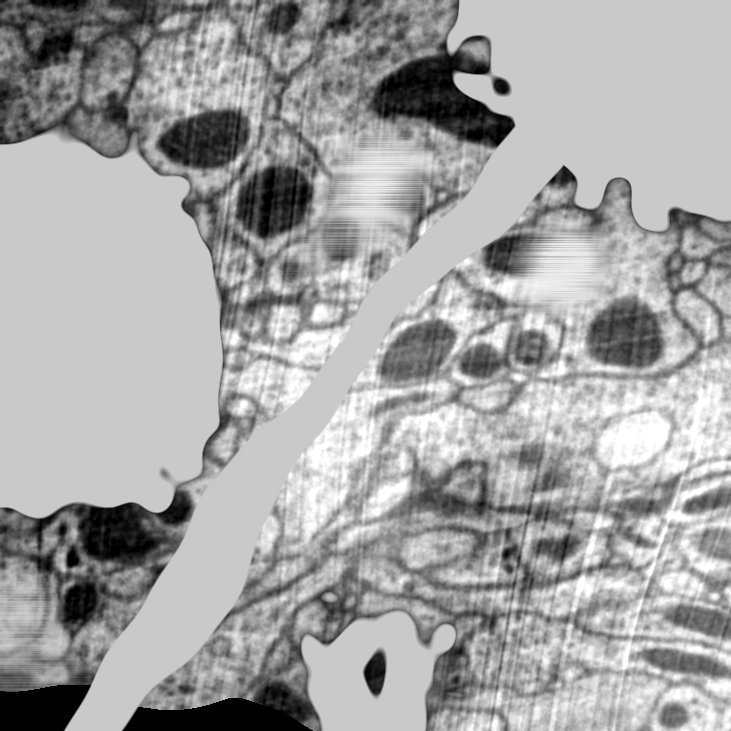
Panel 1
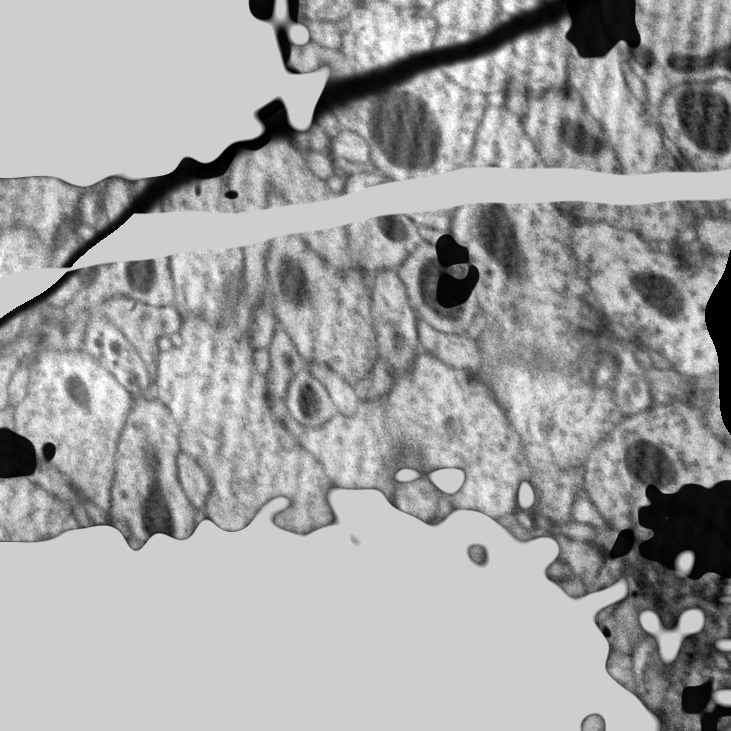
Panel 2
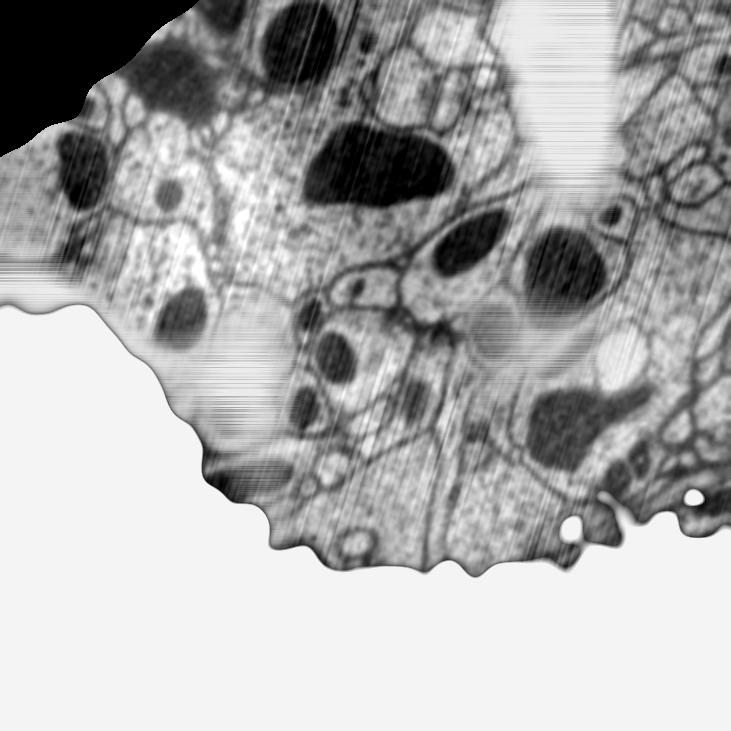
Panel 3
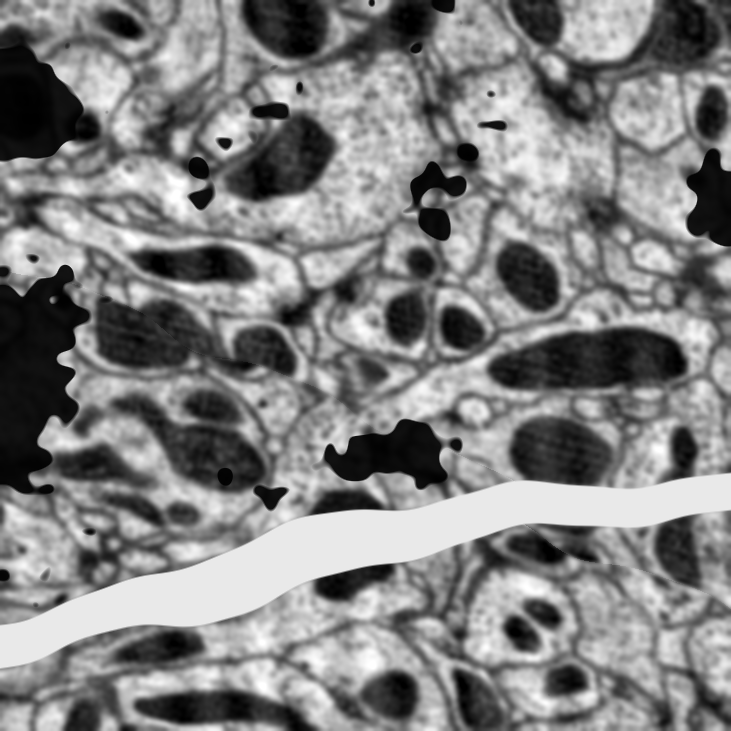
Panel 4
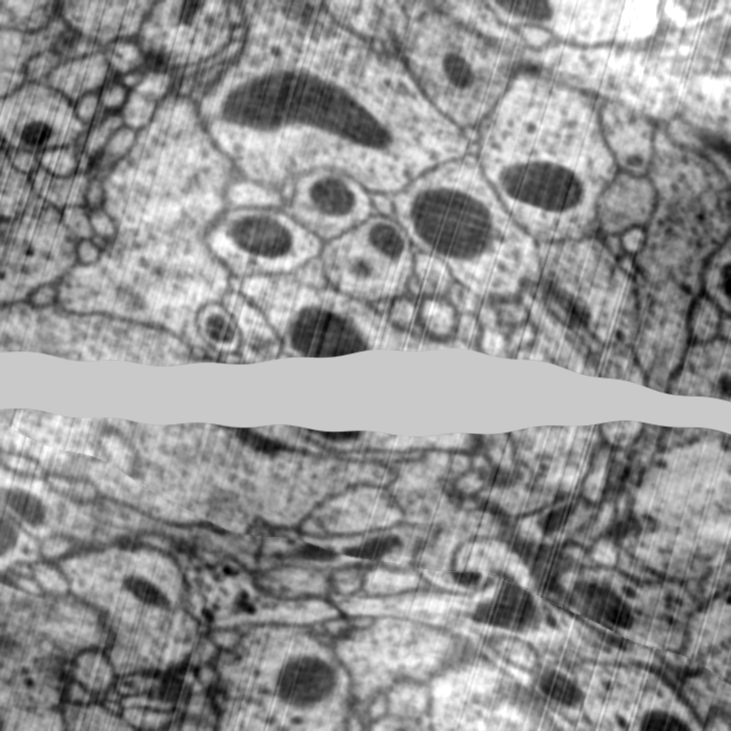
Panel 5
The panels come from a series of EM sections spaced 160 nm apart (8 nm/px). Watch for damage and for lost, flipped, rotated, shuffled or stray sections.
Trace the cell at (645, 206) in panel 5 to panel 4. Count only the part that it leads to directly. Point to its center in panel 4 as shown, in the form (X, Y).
(675, 195)

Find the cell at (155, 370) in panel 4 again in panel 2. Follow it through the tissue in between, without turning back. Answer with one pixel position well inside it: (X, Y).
(477, 463)

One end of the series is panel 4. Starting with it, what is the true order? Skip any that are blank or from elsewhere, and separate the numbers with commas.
4, 3, 1, 5, 2

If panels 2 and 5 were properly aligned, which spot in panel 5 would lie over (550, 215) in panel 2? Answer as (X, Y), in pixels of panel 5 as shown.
(418, 100)

